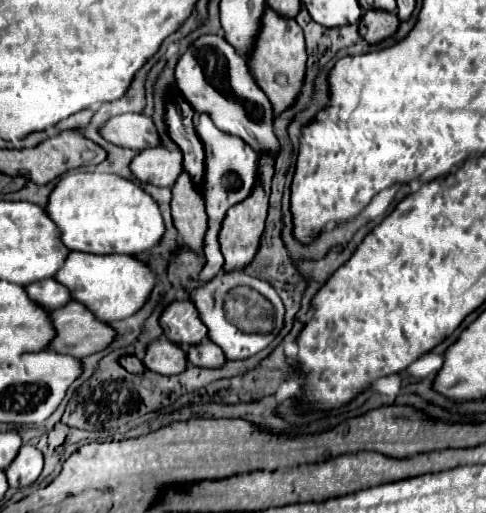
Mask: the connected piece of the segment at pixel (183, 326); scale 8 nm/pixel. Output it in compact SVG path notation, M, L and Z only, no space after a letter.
M189 298L169 304L159 322L165 336L175 344L195 346L207 340L207 326L203 326L195 304Z

